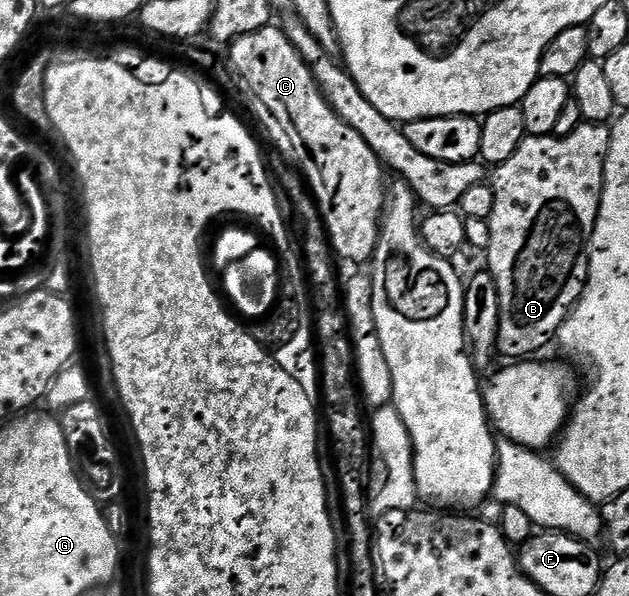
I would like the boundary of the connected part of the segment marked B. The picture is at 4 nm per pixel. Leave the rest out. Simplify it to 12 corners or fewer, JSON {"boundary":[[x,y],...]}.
{"boundary":[[611,126],[528,135],[491,176],[501,356],[588,283]]}

